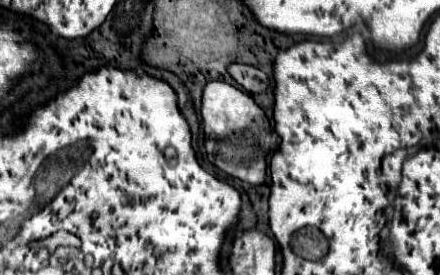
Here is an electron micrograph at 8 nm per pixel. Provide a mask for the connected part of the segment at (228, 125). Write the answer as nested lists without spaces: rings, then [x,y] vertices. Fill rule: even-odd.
[[[215,80],[203,88],[203,128],[205,128],[205,150],[211,164],[215,164],[225,174],[239,178],[249,184],[263,184],[267,178],[269,160],[277,148],[277,132],[265,110],[243,90]]]

